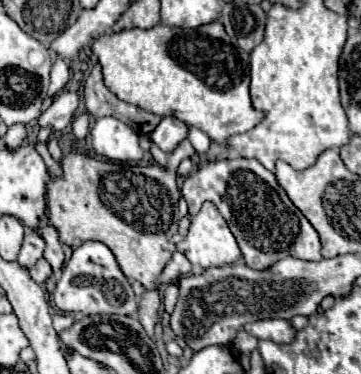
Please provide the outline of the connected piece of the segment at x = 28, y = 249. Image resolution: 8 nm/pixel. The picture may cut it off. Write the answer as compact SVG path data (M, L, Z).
M26 230L24 242L22 242L22 248L20 248L20 256L18 256L20 266L24 266L24 268L34 266L34 262L38 258L42 258L44 246L46 246L46 242L42 242L40 234L34 234L34 230Z

